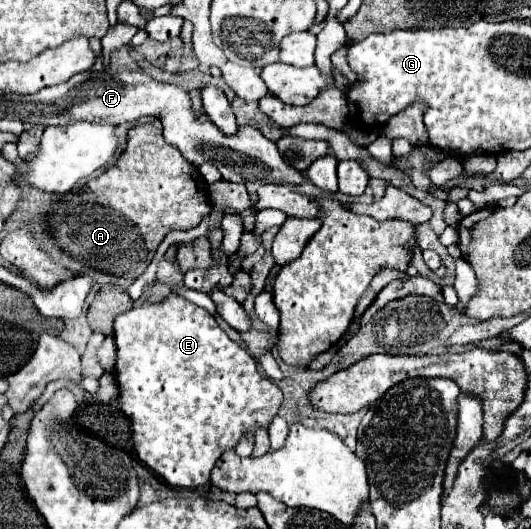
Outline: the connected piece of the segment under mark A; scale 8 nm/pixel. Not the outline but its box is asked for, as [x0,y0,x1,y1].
[50,121,210,279]

